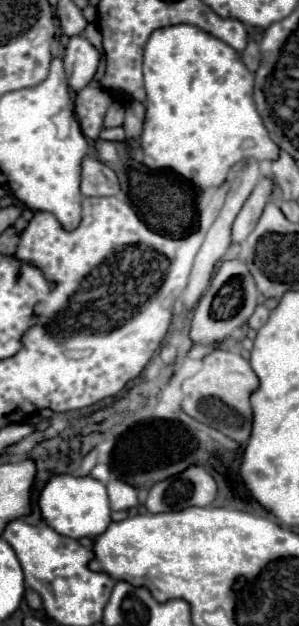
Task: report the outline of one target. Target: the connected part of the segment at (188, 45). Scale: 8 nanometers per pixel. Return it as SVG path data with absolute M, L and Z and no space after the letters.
M172 25L150 35L144 49L144 85L146 85L146 121L140 135L144 165L150 169L174 169L196 187L218 187L226 181L230 167L244 157L266 157L276 161L280 147L268 137L262 117L252 101L252 73L238 53L224 41L204 33L194 25Z

